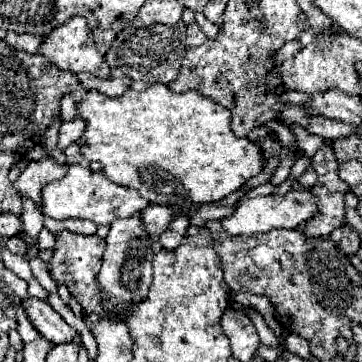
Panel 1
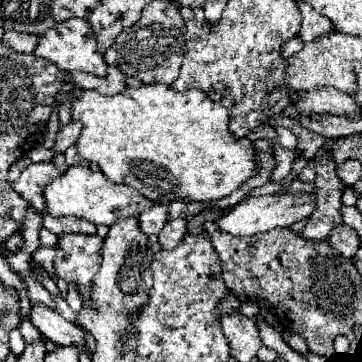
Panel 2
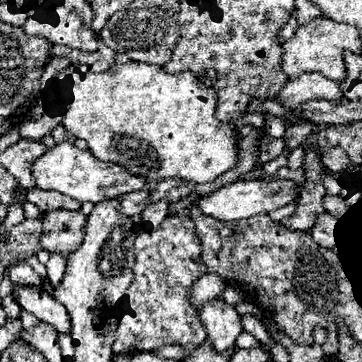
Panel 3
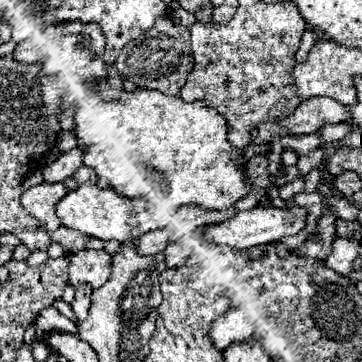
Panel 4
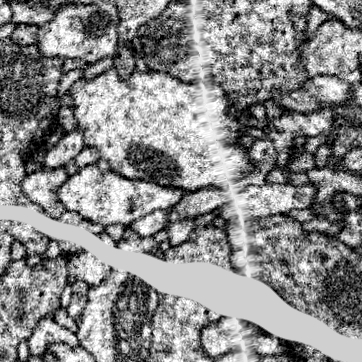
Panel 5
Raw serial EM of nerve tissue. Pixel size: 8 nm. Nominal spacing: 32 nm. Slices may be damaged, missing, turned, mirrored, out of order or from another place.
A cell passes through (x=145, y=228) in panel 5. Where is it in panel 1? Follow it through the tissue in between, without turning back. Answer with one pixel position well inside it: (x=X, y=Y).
(x=156, y=219)

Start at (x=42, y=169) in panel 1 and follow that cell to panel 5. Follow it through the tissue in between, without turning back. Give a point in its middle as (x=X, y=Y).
(x=43, y=188)

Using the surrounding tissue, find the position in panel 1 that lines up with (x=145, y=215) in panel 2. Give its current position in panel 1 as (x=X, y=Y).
(x=145, y=215)

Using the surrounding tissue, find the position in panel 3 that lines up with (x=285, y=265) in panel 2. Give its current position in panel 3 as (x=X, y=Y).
(x=268, y=252)

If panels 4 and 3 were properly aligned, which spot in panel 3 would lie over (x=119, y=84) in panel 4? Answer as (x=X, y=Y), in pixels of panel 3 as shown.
(x=106, y=54)

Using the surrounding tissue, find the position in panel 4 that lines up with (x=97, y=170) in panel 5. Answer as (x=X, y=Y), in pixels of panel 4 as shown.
(x=94, y=188)

